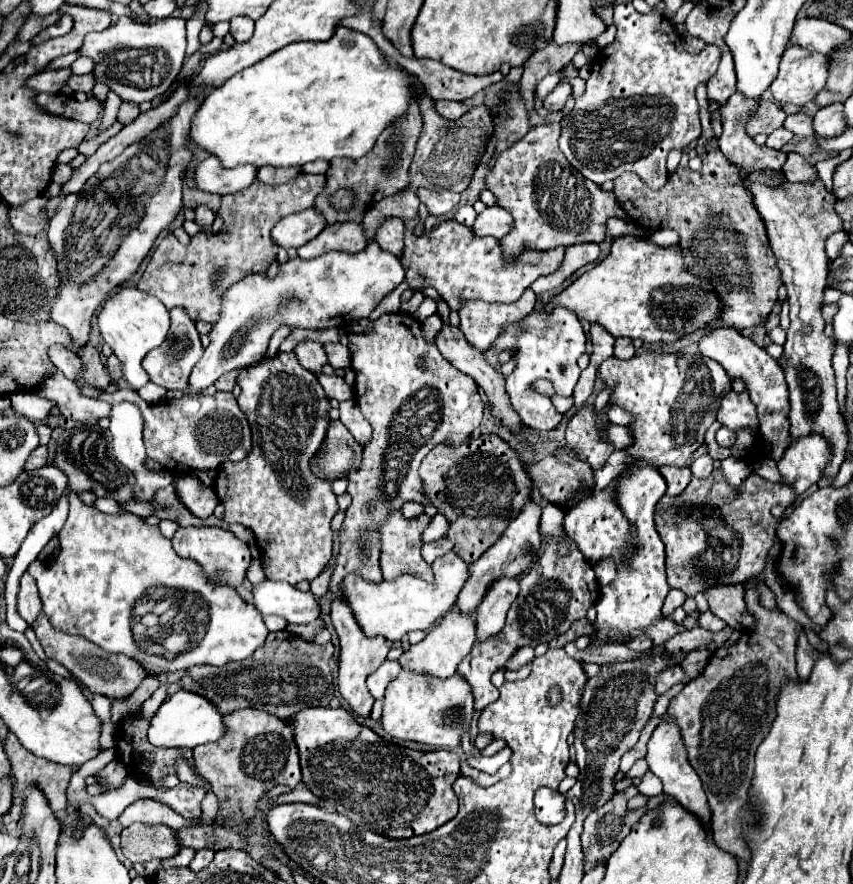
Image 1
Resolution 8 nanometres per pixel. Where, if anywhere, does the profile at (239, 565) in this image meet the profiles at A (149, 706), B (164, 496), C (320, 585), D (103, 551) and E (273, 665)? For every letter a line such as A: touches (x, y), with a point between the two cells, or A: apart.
A: apart
B: touches (202, 526)
C: apart
D: touches (200, 567)
E: apart

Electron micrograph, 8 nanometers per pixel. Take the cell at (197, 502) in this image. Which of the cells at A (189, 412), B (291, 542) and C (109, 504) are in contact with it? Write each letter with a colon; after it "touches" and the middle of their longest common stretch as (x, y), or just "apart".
A: touches (184, 472)
B: touches (216, 494)
C: apart

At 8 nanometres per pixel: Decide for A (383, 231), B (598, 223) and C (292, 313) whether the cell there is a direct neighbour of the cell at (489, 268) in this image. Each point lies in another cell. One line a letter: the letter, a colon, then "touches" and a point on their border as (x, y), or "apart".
A: touches (403, 239)
B: touches (525, 249)
C: touches (402, 267)

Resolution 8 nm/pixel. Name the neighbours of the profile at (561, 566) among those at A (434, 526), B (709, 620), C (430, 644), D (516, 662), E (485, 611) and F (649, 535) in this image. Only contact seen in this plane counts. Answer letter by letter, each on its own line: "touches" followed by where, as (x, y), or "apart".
A: apart
B: apart
C: touches (464, 657)
D: touches (516, 650)
E: touches (506, 614)
F: touches (599, 597)

